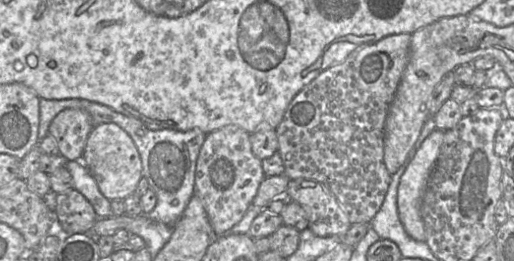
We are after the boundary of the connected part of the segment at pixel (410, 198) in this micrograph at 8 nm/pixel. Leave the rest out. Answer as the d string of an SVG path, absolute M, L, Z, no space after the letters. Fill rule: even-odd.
M435 129L422 143L400 178L397 191L399 218L406 233L425 242L420 204L430 174L439 156L445 131Z

